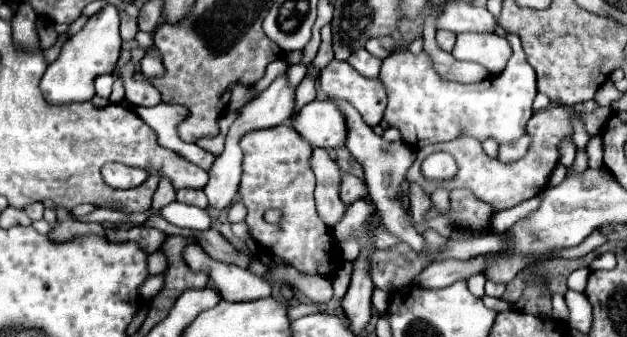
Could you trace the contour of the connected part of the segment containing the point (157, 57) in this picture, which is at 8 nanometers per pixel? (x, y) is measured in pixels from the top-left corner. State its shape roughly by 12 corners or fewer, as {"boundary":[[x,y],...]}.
{"boundary":[[152,46],[142,58],[146,76],[162,74],[162,54]]}

